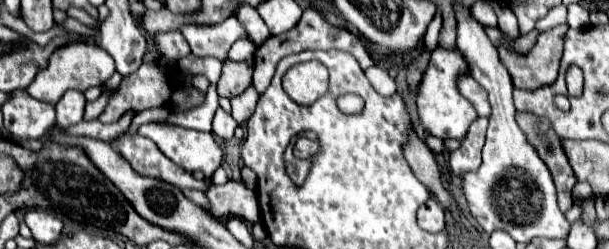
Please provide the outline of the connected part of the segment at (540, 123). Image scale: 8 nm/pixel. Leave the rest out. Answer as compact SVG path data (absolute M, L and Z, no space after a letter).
M517 113L517 123L525 131L529 143L537 149L539 157L547 163L547 167L553 175L557 195L559 195L559 209L569 211L571 205L573 205L571 189L573 189L577 179L575 179L571 165L569 165L569 161L563 153L561 139L555 135L549 121L539 119L531 113Z

